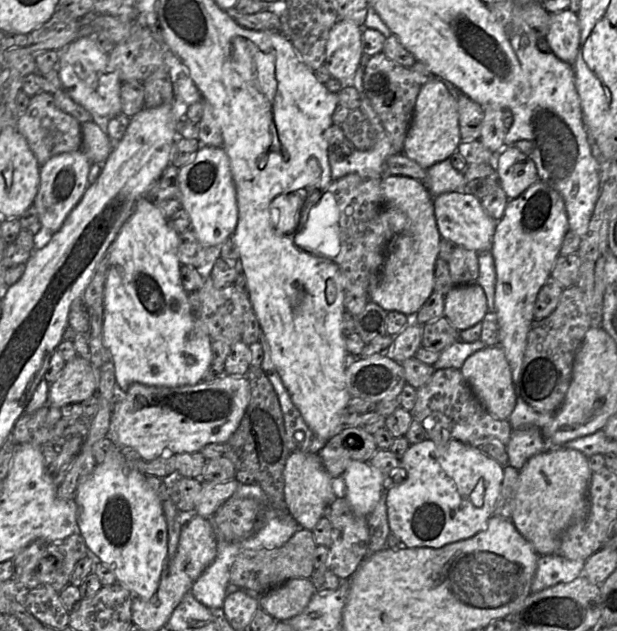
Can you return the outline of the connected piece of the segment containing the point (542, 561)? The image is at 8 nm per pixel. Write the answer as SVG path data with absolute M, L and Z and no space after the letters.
M559 554L539 556L531 592L537 593L558 583L575 580L581 576L584 565L585 561L569 560Z

